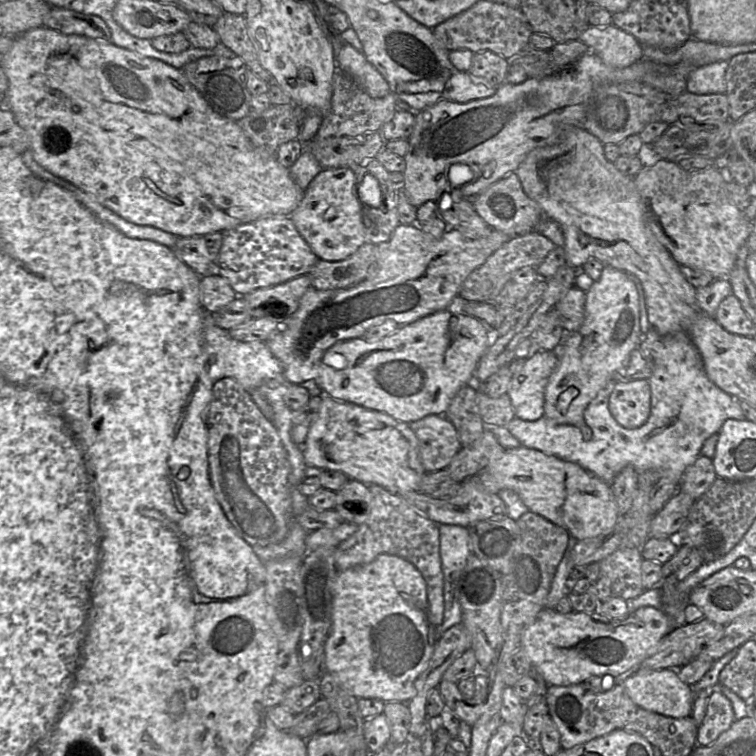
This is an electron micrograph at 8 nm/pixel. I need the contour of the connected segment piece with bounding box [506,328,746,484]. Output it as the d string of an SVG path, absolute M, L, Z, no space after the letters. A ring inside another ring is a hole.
M650 328L645 340L653 350L653 372L648 380L651 391L650 415L641 427L626 429L615 421L608 408L611 387L605 387L598 392L584 411L584 423L591 430L590 440L585 439L579 427L558 424L546 416L535 421L514 417L506 428L522 446L576 463L608 484L611 484L615 476L626 466L632 466L637 474L653 472L658 476L658 481L663 477L680 480L685 469L700 455L704 441L711 435L718 434L727 419L746 419L738 401L742 399L736 399L726 393L708 378L701 355L686 332L679 331L660 336Z

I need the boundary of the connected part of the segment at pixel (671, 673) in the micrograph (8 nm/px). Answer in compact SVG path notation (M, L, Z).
M637 669L623 677L622 684L630 699L645 710L671 718L685 718L692 714L692 688L679 679L678 669Z

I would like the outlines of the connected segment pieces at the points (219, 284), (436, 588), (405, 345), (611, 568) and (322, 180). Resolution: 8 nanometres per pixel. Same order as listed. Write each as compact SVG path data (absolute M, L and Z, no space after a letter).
M219 275L201 278L200 298L204 310L214 313L236 299L237 293L229 282Z
M368 485L371 494L371 511L354 534L335 549L337 572L357 565L370 563L380 554L395 555L412 563L422 574L427 585L427 599L432 623L436 628L444 619L443 572L439 552L439 526L415 510L399 495L383 487Z
M454 307L448 308L425 316L410 324L399 326L395 332L375 342L367 342L363 337L338 342L325 352L320 364L318 378L315 381L317 381L317 384L322 389L323 394L328 395L335 400L353 403L370 410L383 412L392 416L396 420L410 424L424 418L427 415L444 415L456 393L463 386L472 383L474 380L474 372L493 338L494 335L492 330L485 326L477 318L464 314Z
M618 548L599 561L601 574L610 580L614 596L631 600L646 591L642 581L641 550Z
M324 168L310 183L304 197L289 215L313 253L325 261L341 261L352 256L366 240L363 204L366 205L363 181L351 168Z

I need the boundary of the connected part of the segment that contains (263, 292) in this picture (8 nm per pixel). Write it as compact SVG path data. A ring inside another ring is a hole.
M302 275L279 285L258 288L239 297L245 299L253 318L285 318L298 309L302 296L311 287L309 276Z

